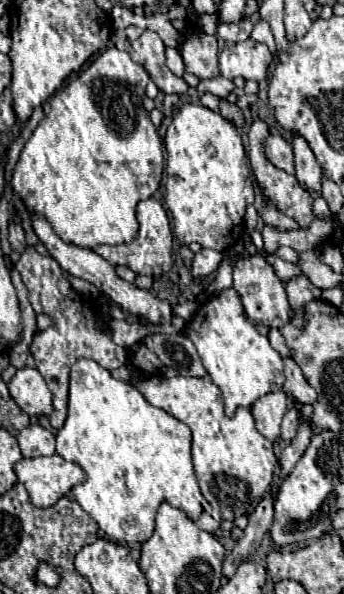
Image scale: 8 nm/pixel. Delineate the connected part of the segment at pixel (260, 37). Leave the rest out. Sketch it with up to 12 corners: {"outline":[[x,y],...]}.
{"outline":[[259,19],[253,27],[251,39],[267,43],[275,51],[275,41],[265,19]]}

